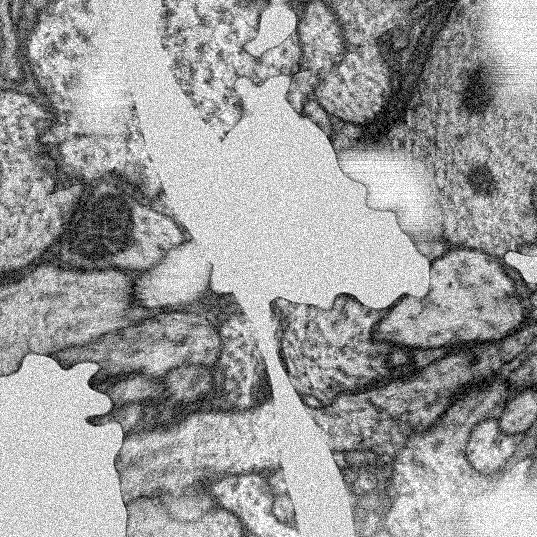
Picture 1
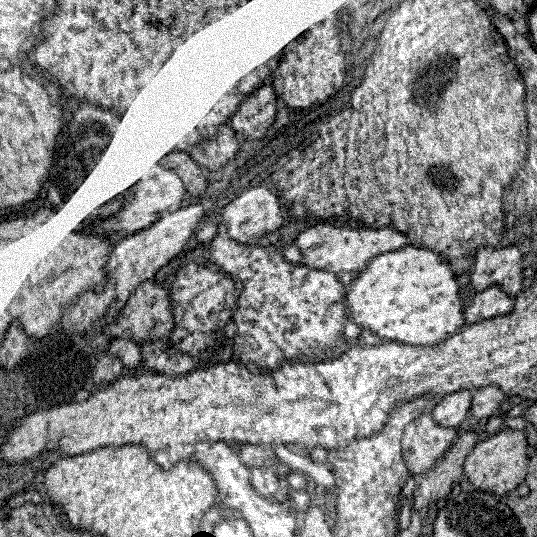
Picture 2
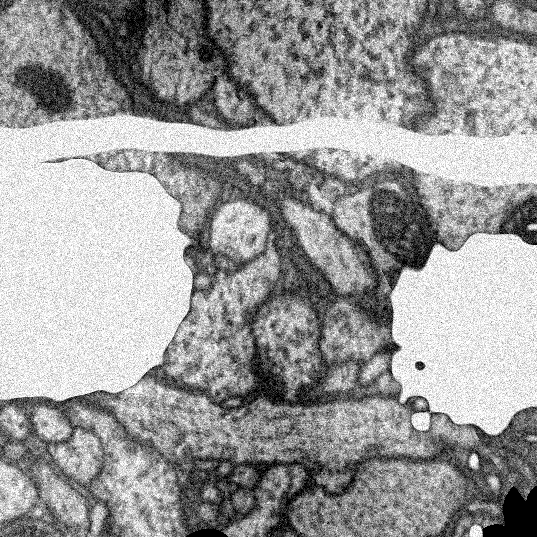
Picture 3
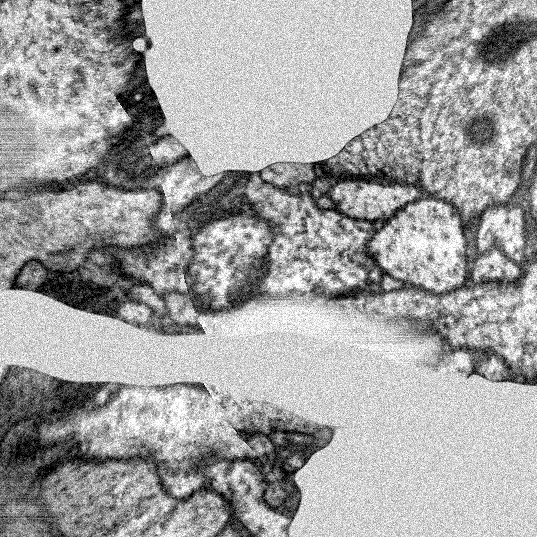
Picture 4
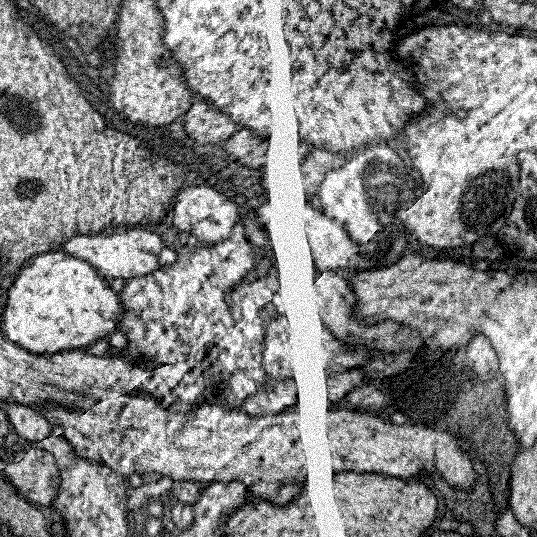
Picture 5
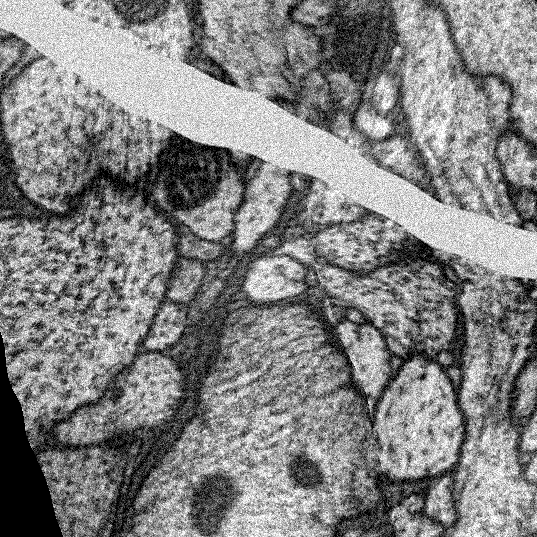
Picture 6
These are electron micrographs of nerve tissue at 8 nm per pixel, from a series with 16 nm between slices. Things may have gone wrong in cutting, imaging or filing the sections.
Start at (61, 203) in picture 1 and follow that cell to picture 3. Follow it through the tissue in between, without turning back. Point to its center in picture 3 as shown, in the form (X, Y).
(486, 192)

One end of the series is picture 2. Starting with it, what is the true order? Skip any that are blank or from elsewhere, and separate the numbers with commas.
2, 5, 6, 3, 4, 1

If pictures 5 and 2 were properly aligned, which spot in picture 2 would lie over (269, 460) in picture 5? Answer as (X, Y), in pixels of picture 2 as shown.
(172, 422)

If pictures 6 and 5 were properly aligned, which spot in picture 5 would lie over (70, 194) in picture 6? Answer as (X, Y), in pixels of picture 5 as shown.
(416, 67)

